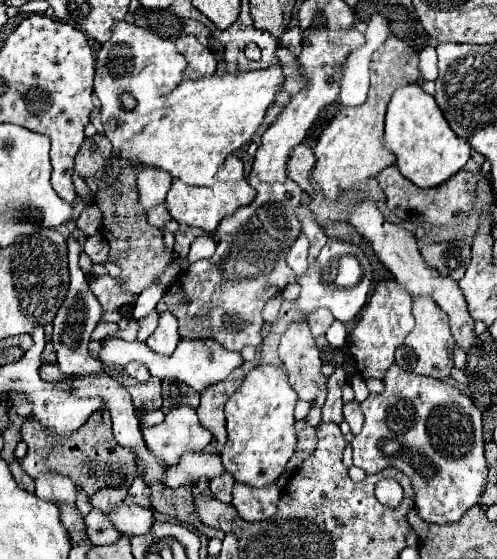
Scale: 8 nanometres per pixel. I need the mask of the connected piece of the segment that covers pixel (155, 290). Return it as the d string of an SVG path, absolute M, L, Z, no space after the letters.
M152 284L150 288L146 288L146 290L138 296L138 300L136 300L136 304L134 304L134 318L140 320L140 318L144 318L148 312L152 312L162 296L164 296L164 288L162 288L162 286Z

